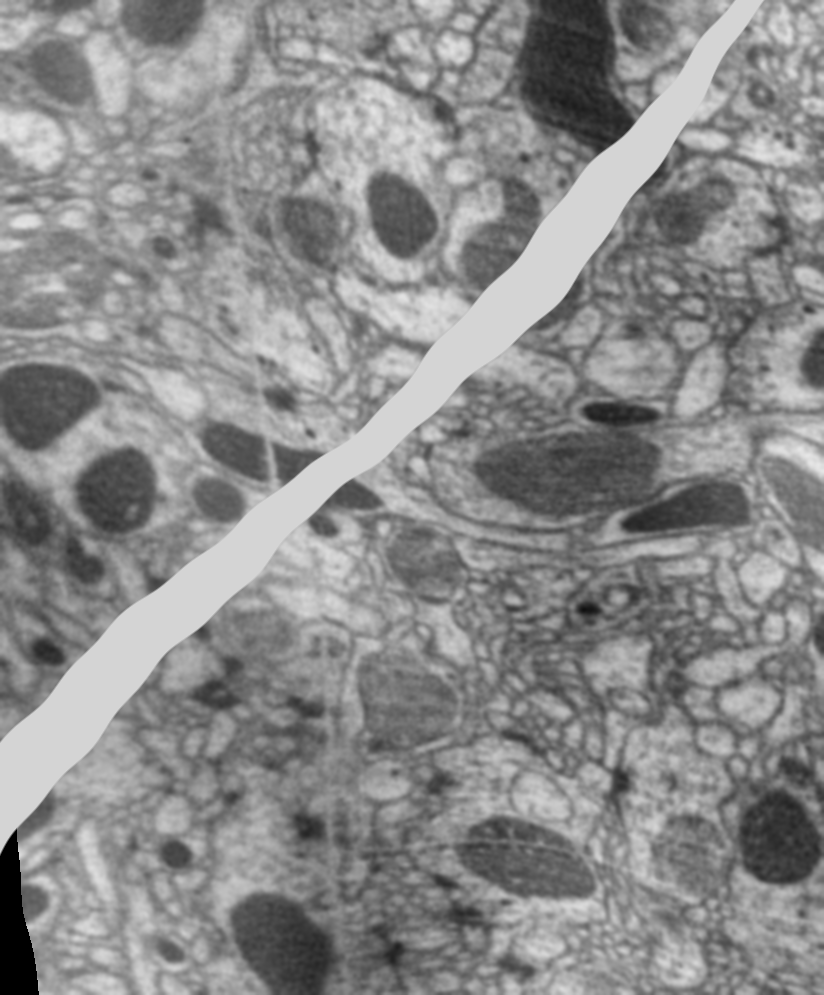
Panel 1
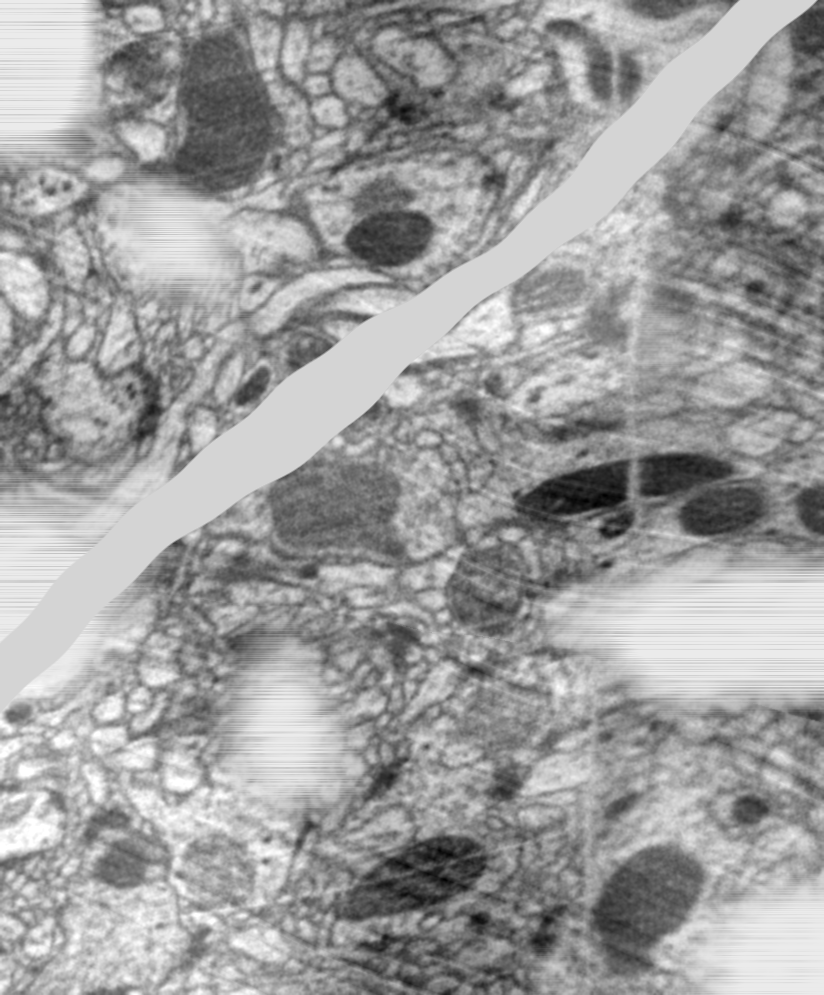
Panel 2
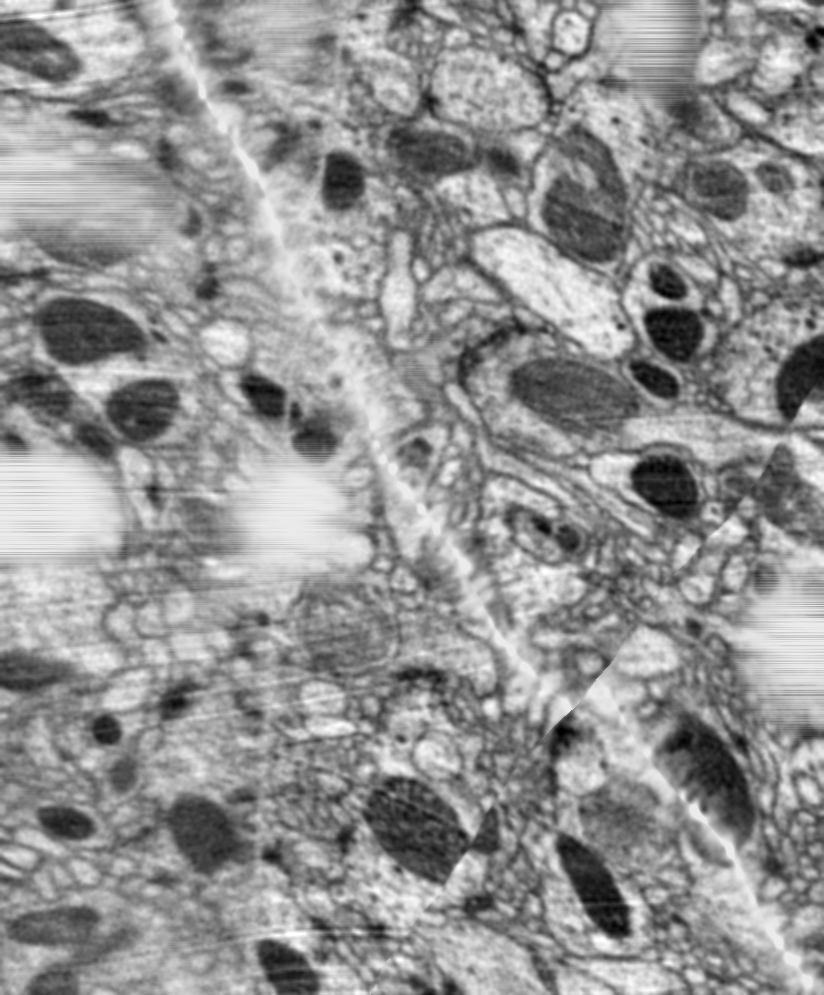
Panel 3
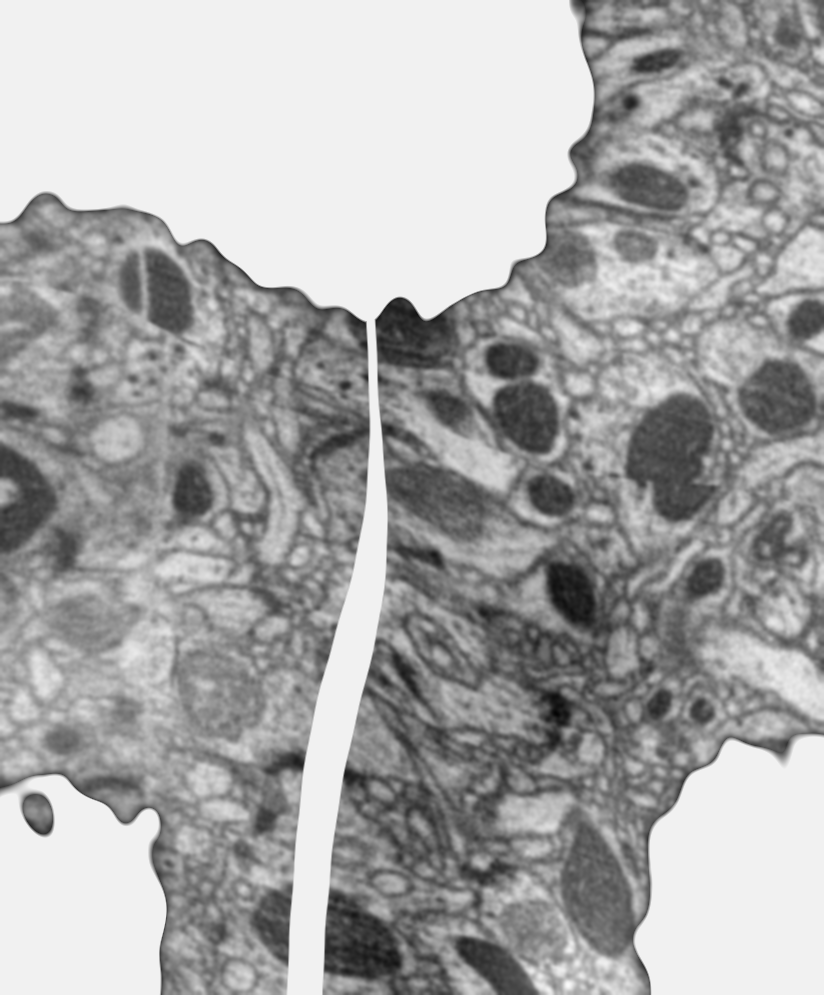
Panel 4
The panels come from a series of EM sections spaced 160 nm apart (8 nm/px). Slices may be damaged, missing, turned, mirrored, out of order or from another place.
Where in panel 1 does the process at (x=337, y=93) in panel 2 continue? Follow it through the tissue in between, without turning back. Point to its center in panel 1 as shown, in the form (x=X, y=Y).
(x=434, y=0)

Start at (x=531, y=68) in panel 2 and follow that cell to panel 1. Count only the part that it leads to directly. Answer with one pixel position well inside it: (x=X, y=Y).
(x=305, y=50)

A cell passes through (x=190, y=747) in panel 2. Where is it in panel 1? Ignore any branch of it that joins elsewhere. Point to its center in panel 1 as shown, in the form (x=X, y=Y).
(x=719, y=740)

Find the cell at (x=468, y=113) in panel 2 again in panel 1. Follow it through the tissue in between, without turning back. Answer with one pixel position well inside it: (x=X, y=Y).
(x=334, y=11)

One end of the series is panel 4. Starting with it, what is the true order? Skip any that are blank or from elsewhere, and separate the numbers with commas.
4, 3, 1, 2

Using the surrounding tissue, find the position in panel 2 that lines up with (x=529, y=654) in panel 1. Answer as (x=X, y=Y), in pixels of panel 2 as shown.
(x=381, y=677)

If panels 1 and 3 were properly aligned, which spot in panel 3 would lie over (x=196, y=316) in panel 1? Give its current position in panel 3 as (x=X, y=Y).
(x=255, y=263)

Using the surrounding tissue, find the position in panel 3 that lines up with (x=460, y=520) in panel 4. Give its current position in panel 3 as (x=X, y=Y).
(x=579, y=405)

